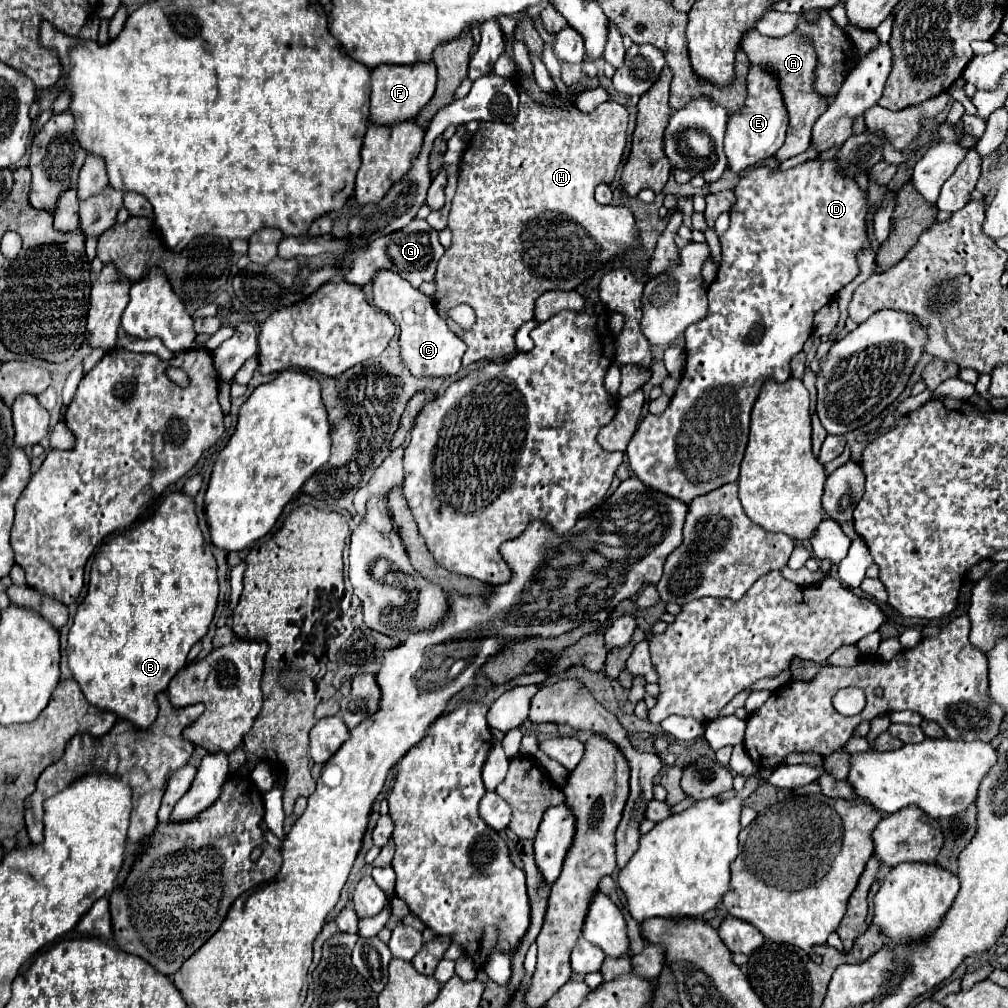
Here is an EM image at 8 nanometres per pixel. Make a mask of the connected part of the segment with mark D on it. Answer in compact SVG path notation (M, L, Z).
M810 160L810 162L804 162L788 172L780 172L780 170L772 170L768 166L760 166L760 168L754 168L750 172L746 172L738 186L734 188L734 194L736 194L736 204L730 212L730 226L728 230L720 236L720 246L722 246L722 264L718 268L718 274L716 274L716 280L710 284L708 288L708 316L696 324L692 324L684 336L686 336L686 368L684 368L684 374L682 374L682 380L680 380L680 386L678 386L678 392L672 396L668 408L654 416L654 414L648 414L636 434L632 436L628 448L626 448L626 454L628 454L628 462L630 462L630 468L632 472L636 474L636 478L646 484L648 488L652 490L658 490L666 496L672 496L672 498L678 498L680 502L684 504L690 504L696 496L702 496L706 492L712 492L724 484L730 484L730 482L736 482L738 480L738 472L740 472L740 462L744 458L744 450L746 450L746 442L748 442L748 432L750 432L750 412L752 412L752 406L762 390L762 384L766 380L776 380L776 382L786 382L790 378L790 360L802 352L806 340L812 336L814 332L814 314L826 306L834 294L846 286L856 274L858 274L858 260L856 260L856 254L858 250L862 250L866 246L866 232L864 232L864 214L866 214L866 204L864 204L864 198L862 198L862 192L858 188L858 184L850 178L844 178L842 172L838 172L834 160Z

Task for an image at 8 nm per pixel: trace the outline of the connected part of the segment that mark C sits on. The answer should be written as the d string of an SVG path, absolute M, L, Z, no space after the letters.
M378 270L372 278L372 302L400 326L400 358L416 378L452 378L458 374L466 344L448 330L428 296L412 288L404 278L400 278L400 274Z

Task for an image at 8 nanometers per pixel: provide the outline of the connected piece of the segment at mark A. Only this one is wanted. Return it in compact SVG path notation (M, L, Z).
M750 30L744 38L742 38L742 50L746 52L748 60L764 70L768 70L770 74L774 74L774 78L778 80L778 88L784 100L784 106L788 110L788 132L786 132L786 142L784 146L778 150L778 154L774 154L776 162L784 162L792 156L802 154L808 146L810 146L810 132L814 122L818 120L818 116L822 114L822 110L826 110L828 102L824 102L814 90L812 90L812 80L814 80L814 68L816 68L816 54L810 46L806 46L806 42L798 40L798 36L784 36L784 38L766 38L762 36L758 30Z

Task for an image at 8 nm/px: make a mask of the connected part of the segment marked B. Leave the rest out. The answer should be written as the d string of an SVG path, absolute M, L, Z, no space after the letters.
M178 490L176 492L170 492L166 496L166 500L160 504L155 510L152 518L148 518L146 522L142 522L140 526L132 528L130 532L126 534L120 534L116 536L114 540L110 540L108 544L102 546L102 550L98 552L98 556L106 556L110 562L112 562L112 570L108 574L100 574L96 568L92 570L90 574L90 582L88 582L88 592L82 600L82 604L78 606L78 612L74 616L74 624L70 628L70 634L68 634L68 666L74 674L74 680L78 682L84 698L98 706L100 710L110 710L114 712L118 718L122 720L128 720L128 722L134 722L134 726L138 728L148 728L154 720L156 720L156 714L158 714L158 702L154 702L156 694L166 690L170 680L174 678L174 674L178 674L178 670L182 670L186 666L186 656L190 652L190 648L208 632L208 626L214 618L214 612L216 612L216 606L218 606L218 580L216 580L216 560L212 556L212 550L210 546L204 542L204 536L198 528L198 520L196 520L195 501L184 494L180 494Z

